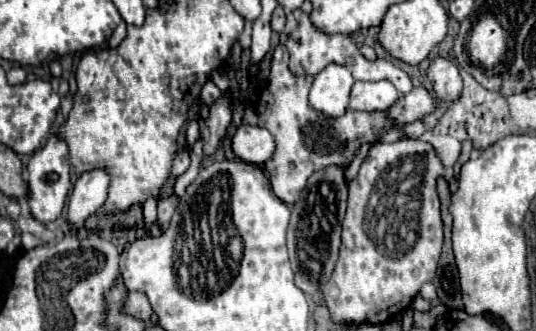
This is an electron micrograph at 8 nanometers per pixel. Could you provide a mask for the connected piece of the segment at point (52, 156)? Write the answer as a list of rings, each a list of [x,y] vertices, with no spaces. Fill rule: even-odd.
[[[52,135],[42,149],[38,149],[30,163],[28,163],[28,205],[32,215],[40,223],[50,223],[60,217],[62,207],[66,203],[68,191],[70,191],[70,159],[68,159],[68,145],[66,141]]]

